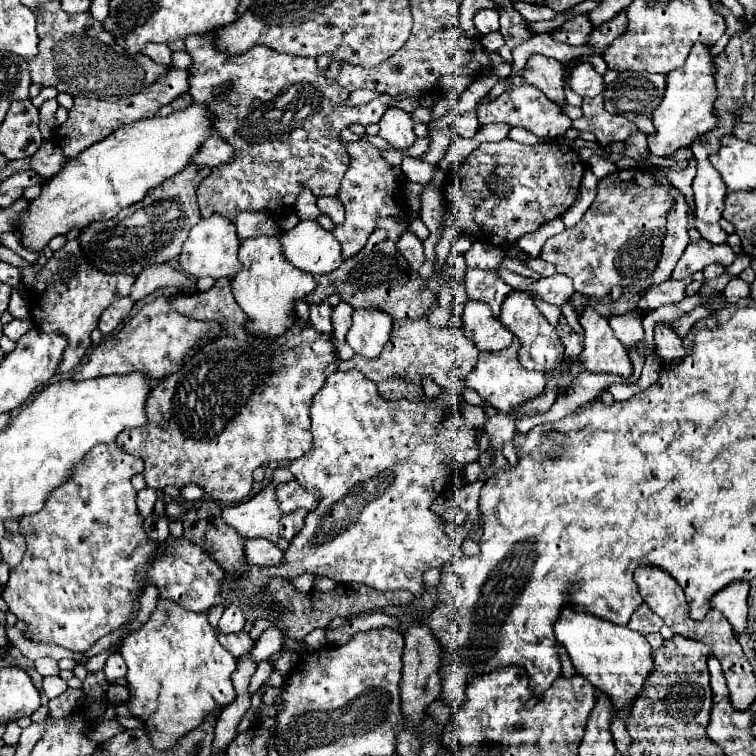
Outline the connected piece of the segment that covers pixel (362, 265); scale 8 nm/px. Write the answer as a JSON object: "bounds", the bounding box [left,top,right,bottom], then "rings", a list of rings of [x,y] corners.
{"bounds":[309,210,437,320],"rings":[[[407,210],[397,218],[379,218],[373,234],[369,236],[365,248],[357,258],[349,258],[337,270],[329,274],[319,274],[317,290],[309,294],[309,304],[319,304],[327,300],[331,294],[339,294],[343,302],[351,304],[353,308],[373,308],[381,306],[385,312],[393,316],[393,320],[415,320],[425,316],[429,310],[437,306],[437,296],[427,288],[417,272],[405,262],[405,258],[397,250],[397,238],[409,228],[409,222],[417,218],[419,212]]]}

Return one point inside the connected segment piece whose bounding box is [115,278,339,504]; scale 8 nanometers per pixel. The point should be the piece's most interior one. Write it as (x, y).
(240, 402)

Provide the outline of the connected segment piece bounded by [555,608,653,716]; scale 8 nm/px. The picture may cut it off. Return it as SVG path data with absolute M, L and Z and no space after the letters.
M565 608L555 624L557 640L567 648L567 654L575 666L575 672L591 682L591 686L605 694L613 702L613 716L619 710L629 708L643 690L647 676L653 672L653 650L645 636L629 630L627 626L613 626L591 618L589 614L575 614L573 608Z

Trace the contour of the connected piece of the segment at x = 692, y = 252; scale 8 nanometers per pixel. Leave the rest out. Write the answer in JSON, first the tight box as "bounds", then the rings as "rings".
{"bounds":[673,238,735,280],"rings":[[[705,238],[689,240],[689,246],[685,248],[683,256],[679,258],[679,262],[673,270],[673,280],[685,280],[709,264],[729,266],[733,260],[735,260],[735,254],[727,244],[715,246],[715,244],[707,242]]]}

